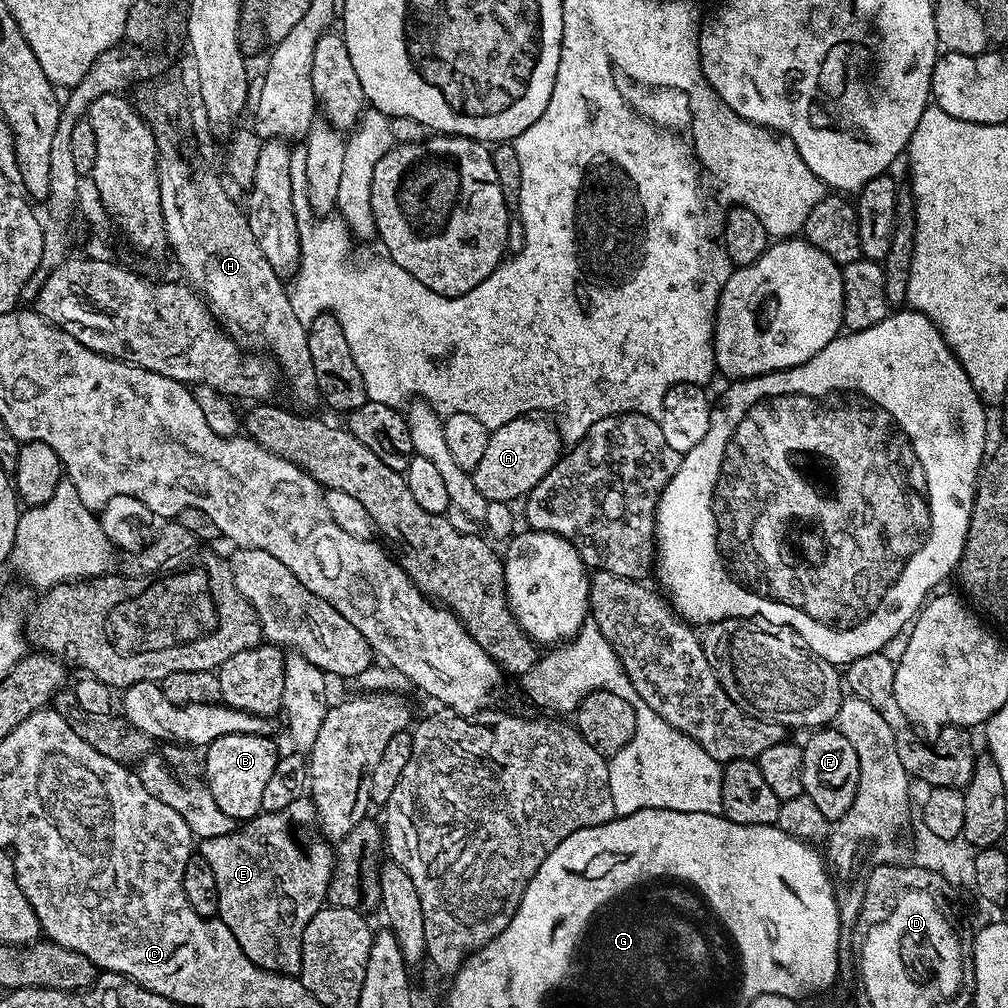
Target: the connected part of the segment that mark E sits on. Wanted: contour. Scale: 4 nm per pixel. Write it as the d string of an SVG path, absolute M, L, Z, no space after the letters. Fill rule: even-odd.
M307 795L283 810L261 812L230 834L199 841L198 854L210 862L218 882L218 918L259 968L296 976L302 962L302 934L328 899L334 848L320 835L316 807Z

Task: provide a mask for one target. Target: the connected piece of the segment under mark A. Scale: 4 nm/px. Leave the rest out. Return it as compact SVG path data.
M536 414L524 415L489 431L486 451L482 453L478 466L471 472L478 494L482 494L490 502L508 504L513 502L512 500L518 499L517 501L519 501L521 498L527 497L528 492L534 490L534 486L538 486L538 482L542 482L542 478L546 478L546 474L556 465L556 461L562 455L562 447L560 448L562 437L554 427L553 421L551 424L548 420L552 421Z

